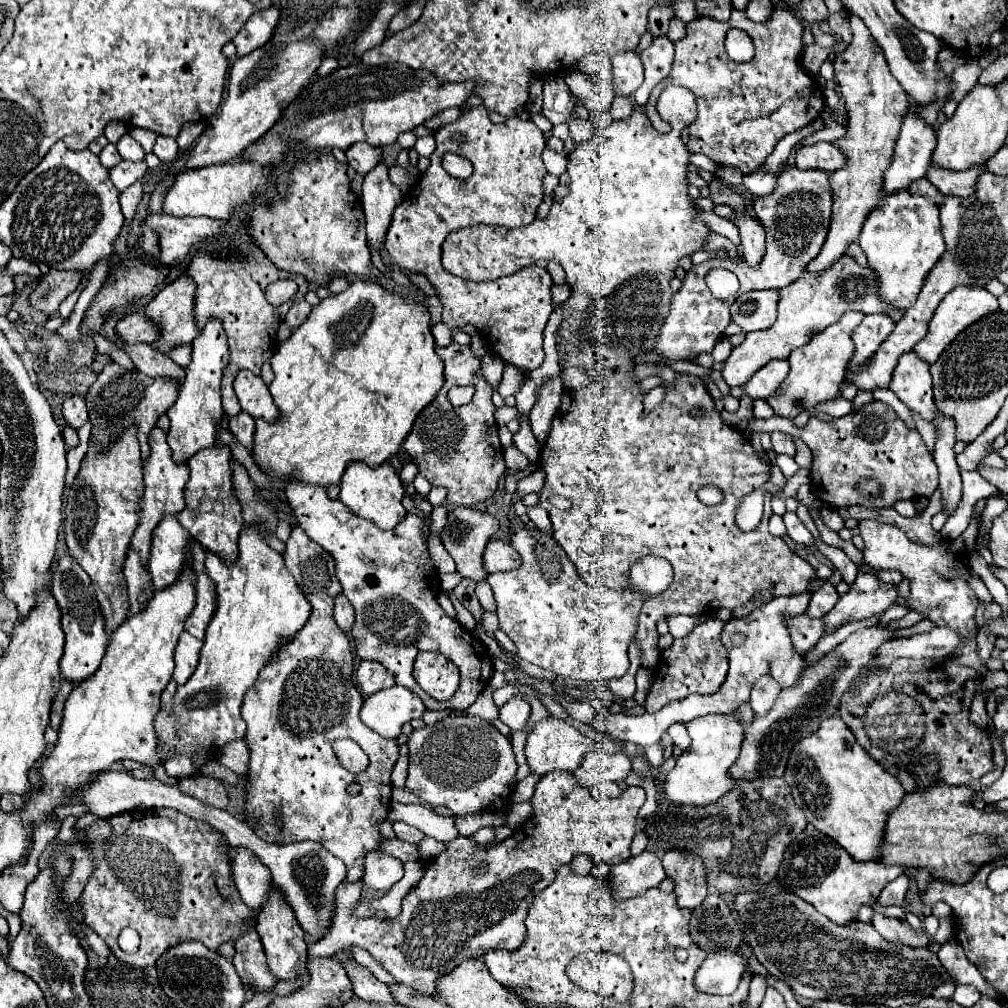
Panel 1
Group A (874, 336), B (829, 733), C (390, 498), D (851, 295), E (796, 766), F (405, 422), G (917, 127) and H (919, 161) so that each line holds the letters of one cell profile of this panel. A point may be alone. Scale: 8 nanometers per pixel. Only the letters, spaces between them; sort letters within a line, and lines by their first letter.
A
B E
C
D
F
G H

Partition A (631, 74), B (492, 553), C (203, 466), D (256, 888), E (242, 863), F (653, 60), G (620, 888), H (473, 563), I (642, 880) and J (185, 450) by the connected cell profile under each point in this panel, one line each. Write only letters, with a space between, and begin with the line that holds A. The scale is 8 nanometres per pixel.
A
B
C
D E
F
G I
H
J

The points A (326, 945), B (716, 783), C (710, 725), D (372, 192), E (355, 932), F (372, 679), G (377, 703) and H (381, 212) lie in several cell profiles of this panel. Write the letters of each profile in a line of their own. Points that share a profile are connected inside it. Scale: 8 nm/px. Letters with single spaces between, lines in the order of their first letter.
A E
B C
D H
F
G

